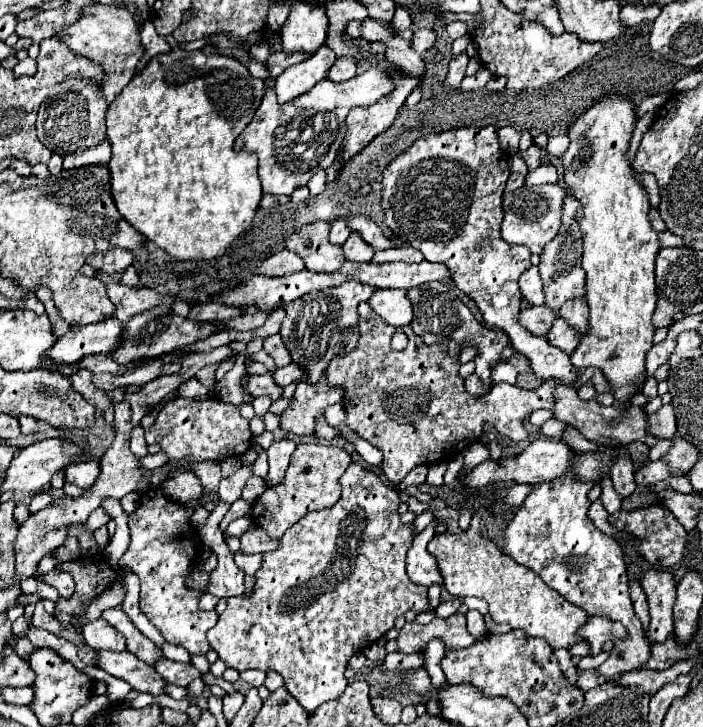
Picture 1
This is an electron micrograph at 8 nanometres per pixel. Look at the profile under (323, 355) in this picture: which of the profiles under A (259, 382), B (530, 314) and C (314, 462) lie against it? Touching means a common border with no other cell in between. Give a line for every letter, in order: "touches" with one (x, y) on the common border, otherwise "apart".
A: apart
B: apart
C: apart

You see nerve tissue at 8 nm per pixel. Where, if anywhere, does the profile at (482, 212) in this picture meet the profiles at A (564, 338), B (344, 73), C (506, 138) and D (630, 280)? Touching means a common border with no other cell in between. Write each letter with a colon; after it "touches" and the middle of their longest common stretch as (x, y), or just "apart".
A: touches (556, 346)
B: apart
C: touches (500, 144)
D: touches (572, 364)

